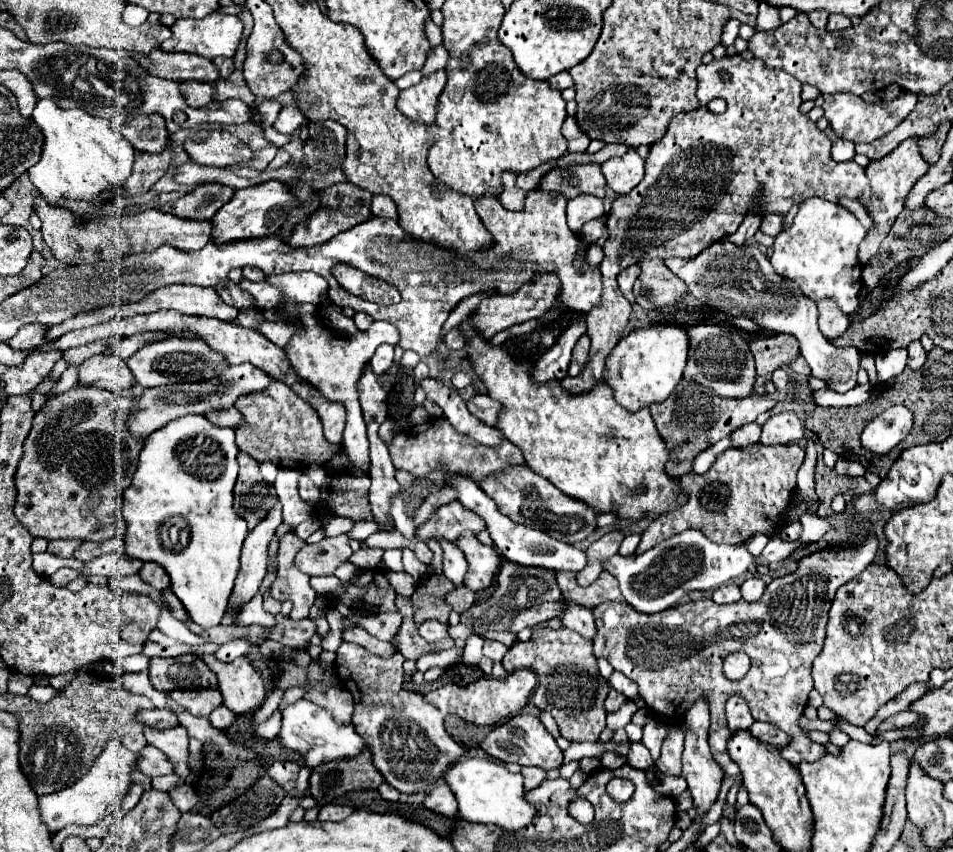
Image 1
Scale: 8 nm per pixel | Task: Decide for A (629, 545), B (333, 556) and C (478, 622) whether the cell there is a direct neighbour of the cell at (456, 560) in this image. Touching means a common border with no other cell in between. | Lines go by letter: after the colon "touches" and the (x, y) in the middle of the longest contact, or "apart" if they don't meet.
A: apart
B: apart
C: apart

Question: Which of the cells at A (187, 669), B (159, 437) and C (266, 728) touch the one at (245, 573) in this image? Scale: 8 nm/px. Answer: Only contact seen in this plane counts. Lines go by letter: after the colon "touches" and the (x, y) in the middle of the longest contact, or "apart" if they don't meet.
A: apart
B: touches (237, 571)
C: apart

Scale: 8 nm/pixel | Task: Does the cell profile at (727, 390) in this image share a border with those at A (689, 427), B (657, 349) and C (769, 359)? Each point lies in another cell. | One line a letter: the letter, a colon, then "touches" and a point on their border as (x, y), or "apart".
A: touches (714, 391)
B: touches (688, 354)
C: touches (755, 362)

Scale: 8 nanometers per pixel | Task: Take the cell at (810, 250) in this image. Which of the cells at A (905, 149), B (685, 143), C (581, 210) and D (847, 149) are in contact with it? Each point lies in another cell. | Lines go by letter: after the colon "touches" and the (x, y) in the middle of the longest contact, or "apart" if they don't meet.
A: touches (858, 249)
B: touches (819, 197)
C: apart
D: apart

